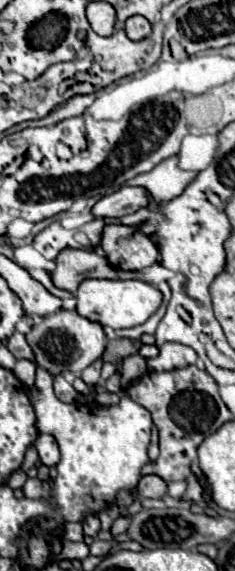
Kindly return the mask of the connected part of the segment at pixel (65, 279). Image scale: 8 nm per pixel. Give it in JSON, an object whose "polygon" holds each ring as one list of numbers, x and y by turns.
{"polygon":[[64,249,56,257,56,269,52,271,52,281,56,287,76,293,80,281,84,279,142,279,142,271,124,271,106,259,104,253,96,249]]}

